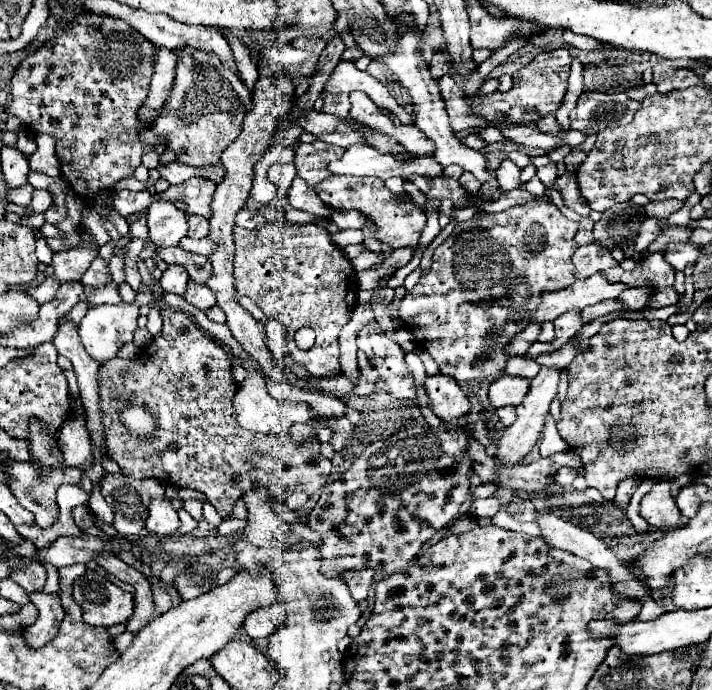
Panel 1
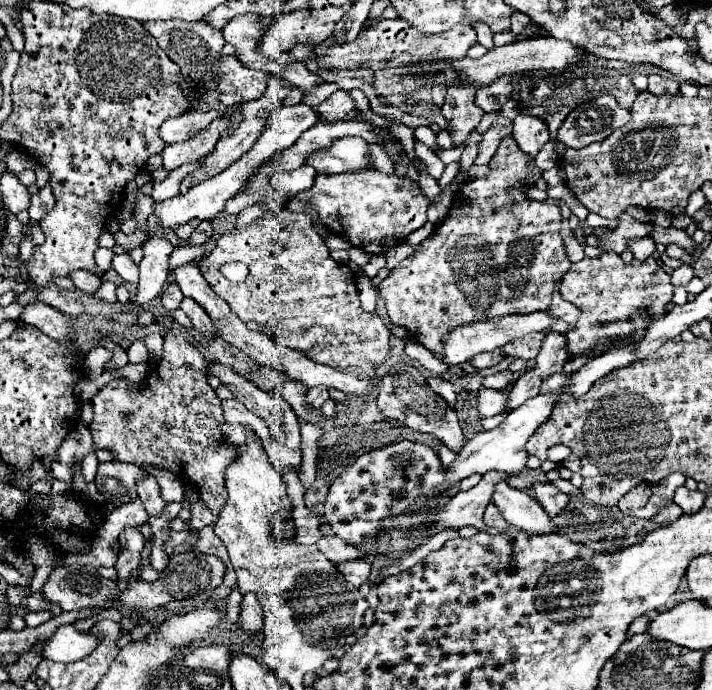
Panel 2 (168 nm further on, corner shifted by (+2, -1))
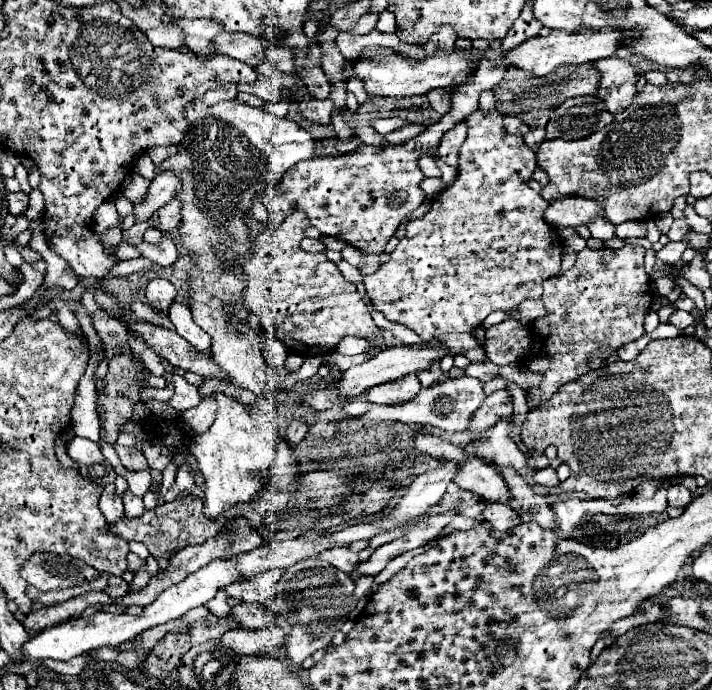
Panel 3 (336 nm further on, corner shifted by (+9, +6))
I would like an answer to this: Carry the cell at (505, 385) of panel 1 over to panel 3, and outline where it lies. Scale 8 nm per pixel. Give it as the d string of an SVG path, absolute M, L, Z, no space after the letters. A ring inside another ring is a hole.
M459 376L459 378L449 378L445 382L433 384L431 388L421 388L421 392L415 396L413 402L397 404L397 406L377 406L371 404L363 416L357 416L359 420L393 420L393 422L403 422L403 424L431 424L435 428L447 430L447 432L457 432L465 430L471 422L471 416L479 408L479 404L485 400L483 384L475 378L469 376Z

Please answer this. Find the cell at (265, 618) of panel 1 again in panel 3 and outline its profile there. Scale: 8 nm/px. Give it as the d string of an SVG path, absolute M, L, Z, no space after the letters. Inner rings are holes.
M267 570L267 572L261 572L249 580L243 580L243 582L235 582L231 586L225 588L225 592L233 598L239 598L241 602L259 602L261 606L269 604L275 590L273 590L273 584L281 578L285 570Z

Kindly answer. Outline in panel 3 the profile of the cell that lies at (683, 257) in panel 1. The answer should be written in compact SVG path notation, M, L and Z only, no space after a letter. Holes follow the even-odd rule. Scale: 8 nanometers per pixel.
M595 218L591 222L587 222L587 228L591 232L593 238L599 238L599 240L611 240L615 238L615 226L605 222L603 218Z

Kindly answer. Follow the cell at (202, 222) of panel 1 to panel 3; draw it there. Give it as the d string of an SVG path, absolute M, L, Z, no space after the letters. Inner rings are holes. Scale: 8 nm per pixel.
M169 200L163 208L155 210L155 214L149 218L149 226L161 232L173 232L179 228L181 222L181 204L179 200Z

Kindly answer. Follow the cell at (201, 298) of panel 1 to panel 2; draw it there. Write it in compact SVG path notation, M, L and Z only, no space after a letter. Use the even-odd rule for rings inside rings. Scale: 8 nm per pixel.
M182 299L182 311L192 319L194 329L204 337L204 339L212 339L214 337L214 325L210 323L210 315L206 315L206 311L202 311L202 307L198 307L198 303L194 303L194 299Z

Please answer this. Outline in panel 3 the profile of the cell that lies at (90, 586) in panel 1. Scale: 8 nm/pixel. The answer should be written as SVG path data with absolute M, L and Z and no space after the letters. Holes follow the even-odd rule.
M37 552L31 554L23 562L21 576L39 590L53 590L53 588L71 588L77 584L87 584L99 576L95 568L89 568L83 564L83 560L73 556L59 556L59 554L47 554Z

